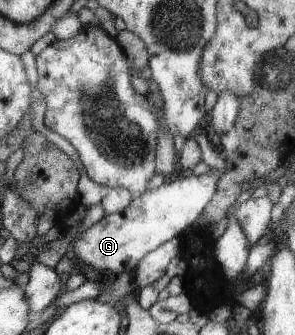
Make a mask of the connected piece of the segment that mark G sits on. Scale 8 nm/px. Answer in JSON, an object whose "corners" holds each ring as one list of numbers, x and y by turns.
{"corners":[[217,169,198,176,184,173,182,177,172,178,158,188,147,190,137,196,125,211,104,215,87,229,74,244,73,258,101,272,116,275,123,271,132,273,149,252,161,244,173,245,178,235,187,231,213,197,220,175]]}

